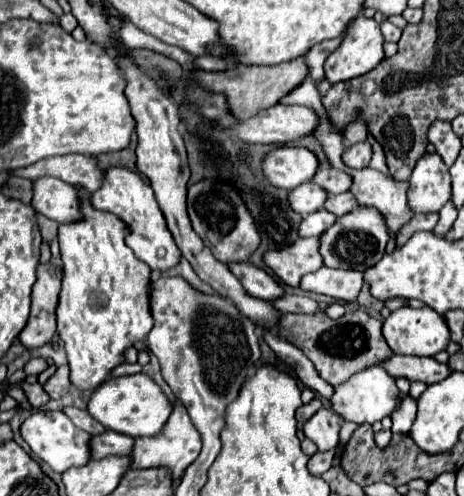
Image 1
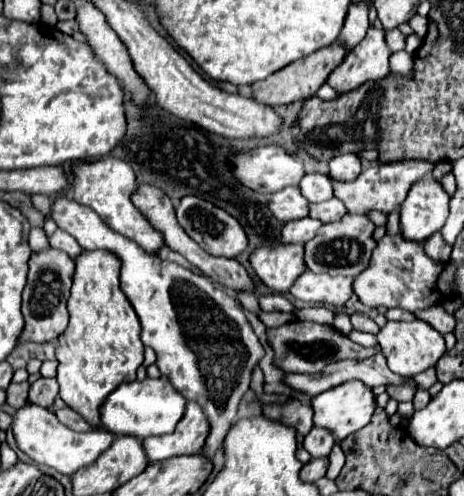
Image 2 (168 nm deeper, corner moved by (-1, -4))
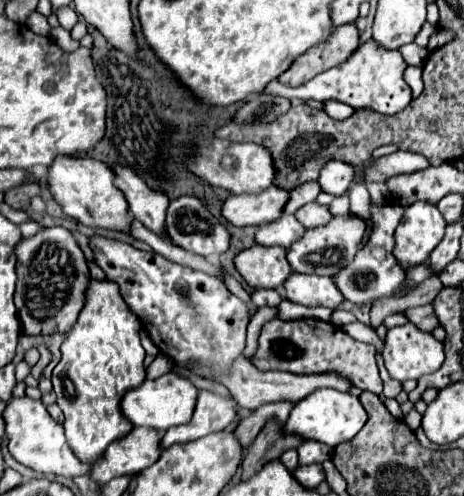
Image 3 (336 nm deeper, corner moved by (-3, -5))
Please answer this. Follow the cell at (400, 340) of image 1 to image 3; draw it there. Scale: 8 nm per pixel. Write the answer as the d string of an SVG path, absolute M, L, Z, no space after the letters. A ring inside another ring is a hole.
M398 326L398 328L392 328L388 334L386 334L386 342L384 342L384 352L382 352L382 358L384 358L384 366L388 370L388 374L398 380L398 382L404 382L404 380L418 380L420 376L424 374L432 374L436 372L442 362L444 362L444 346L442 342L438 342L430 332L422 332L422 330L416 330L416 326Z

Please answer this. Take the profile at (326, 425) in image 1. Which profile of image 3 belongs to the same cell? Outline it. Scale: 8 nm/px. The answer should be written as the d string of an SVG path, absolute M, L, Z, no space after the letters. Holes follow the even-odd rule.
M306 440L306 442L302 442L302 446L298 448L300 466L304 466L304 464L322 464L322 462L328 460L330 456L332 456L332 448L330 448L330 446L324 446L322 442Z

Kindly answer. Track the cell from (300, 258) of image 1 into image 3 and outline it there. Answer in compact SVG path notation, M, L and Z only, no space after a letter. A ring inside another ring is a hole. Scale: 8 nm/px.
M250 246L242 252L238 252L234 256L234 266L240 272L240 276L252 286L252 288L280 288L284 284L284 278L288 278L288 274L292 270L288 270L288 260L286 260L286 250L272 246Z

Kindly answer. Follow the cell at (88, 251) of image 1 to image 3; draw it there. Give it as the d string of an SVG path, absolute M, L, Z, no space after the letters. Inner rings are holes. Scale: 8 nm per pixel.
M92 280L90 288L86 290L86 304L78 316L78 322L72 326L72 330L66 334L66 340L62 342L62 360L58 362L52 374L54 392L58 396L56 404L64 412L64 430L68 446L72 448L74 456L88 466L94 466L114 440L124 438L134 428L130 420L124 418L120 410L120 400L128 390L140 386L146 380L146 368L142 364L146 352L140 344L138 334L138 316L132 314L132 310L128 310L128 306L122 302L118 286L110 280Z

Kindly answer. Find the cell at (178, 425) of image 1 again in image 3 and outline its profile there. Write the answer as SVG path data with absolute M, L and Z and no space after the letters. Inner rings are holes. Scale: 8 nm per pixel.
M200 390L192 422L188 422L186 426L170 428L162 436L162 448L176 442L190 442L218 430L226 430L236 420L236 408L238 404L234 398L224 398L220 394Z

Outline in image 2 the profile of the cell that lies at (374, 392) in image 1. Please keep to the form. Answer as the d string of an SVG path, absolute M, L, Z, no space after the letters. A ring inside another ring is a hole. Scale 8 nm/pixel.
M346 381L326 393L316 395L312 399L312 409L314 409L314 425L330 429L336 435L336 439L344 439L370 423L370 417L376 411L376 395L372 387L368 387L366 383L362 385L362 381Z

